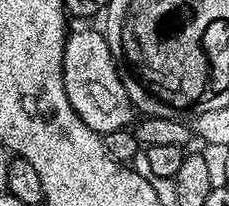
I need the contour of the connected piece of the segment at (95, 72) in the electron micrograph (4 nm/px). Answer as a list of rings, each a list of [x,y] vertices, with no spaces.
[[[83,28],[80,32],[72,31],[68,35],[63,51],[63,81],[65,94],[73,110],[79,115],[81,122],[89,126],[89,130],[100,134],[121,130],[136,119],[135,105],[121,82],[119,68],[102,31],[94,32],[91,28]]]

